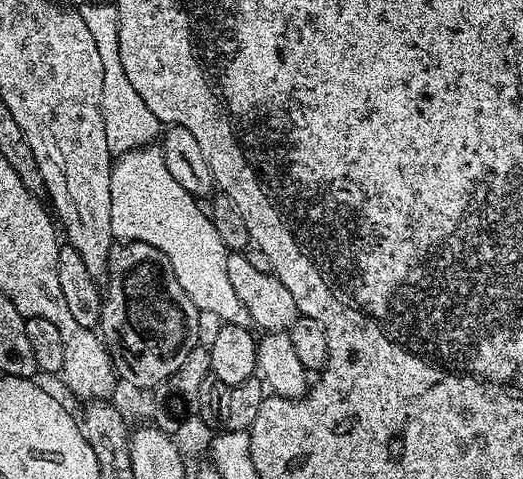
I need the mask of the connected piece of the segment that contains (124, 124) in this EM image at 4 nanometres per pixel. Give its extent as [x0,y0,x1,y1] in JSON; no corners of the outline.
[97,43,161,155]

